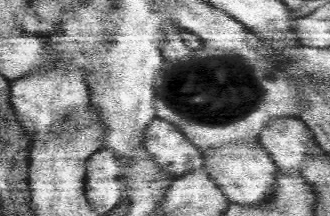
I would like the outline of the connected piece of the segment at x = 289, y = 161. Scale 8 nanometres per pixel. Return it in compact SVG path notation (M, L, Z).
M291 116L271 118L259 134L260 145L271 154L277 169L281 171L301 173L310 140L309 128L299 118Z

